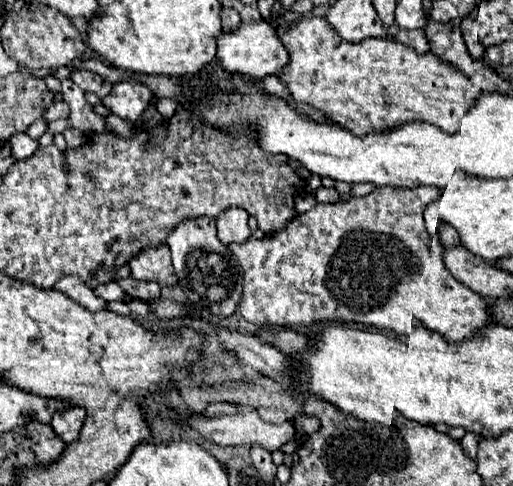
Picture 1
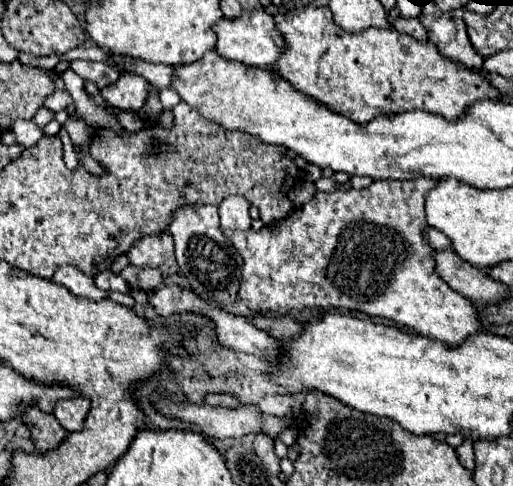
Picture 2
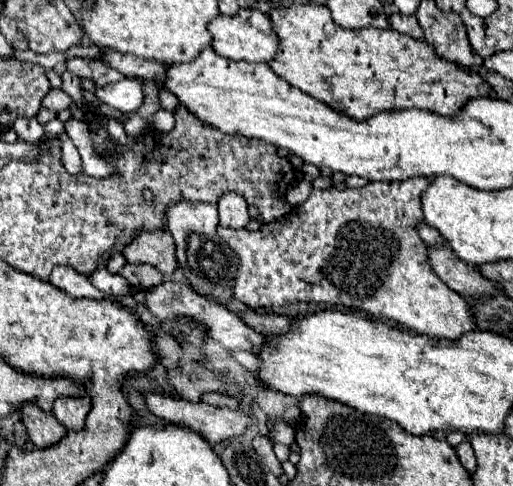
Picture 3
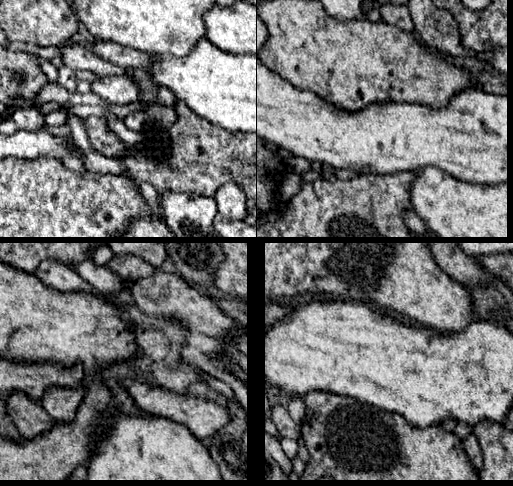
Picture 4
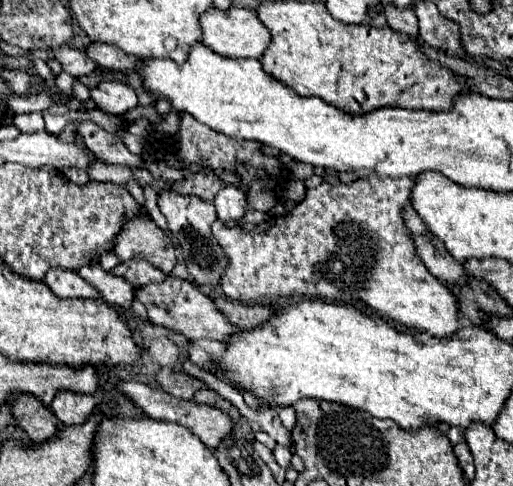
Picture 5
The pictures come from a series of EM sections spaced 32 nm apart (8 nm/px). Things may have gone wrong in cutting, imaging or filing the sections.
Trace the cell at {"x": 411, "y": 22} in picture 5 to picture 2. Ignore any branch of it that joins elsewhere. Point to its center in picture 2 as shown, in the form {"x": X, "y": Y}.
{"x": 406, "y": 26}

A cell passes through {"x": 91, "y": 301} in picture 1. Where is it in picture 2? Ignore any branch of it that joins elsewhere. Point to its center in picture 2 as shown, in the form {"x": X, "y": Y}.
{"x": 80, "y": 285}

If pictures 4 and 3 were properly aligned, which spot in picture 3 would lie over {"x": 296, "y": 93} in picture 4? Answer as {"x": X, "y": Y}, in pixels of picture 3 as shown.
{"x": 303, "y": 99}

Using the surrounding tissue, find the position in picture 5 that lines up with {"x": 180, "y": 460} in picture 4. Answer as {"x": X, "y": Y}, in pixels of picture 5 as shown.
{"x": 190, "y": 467}

